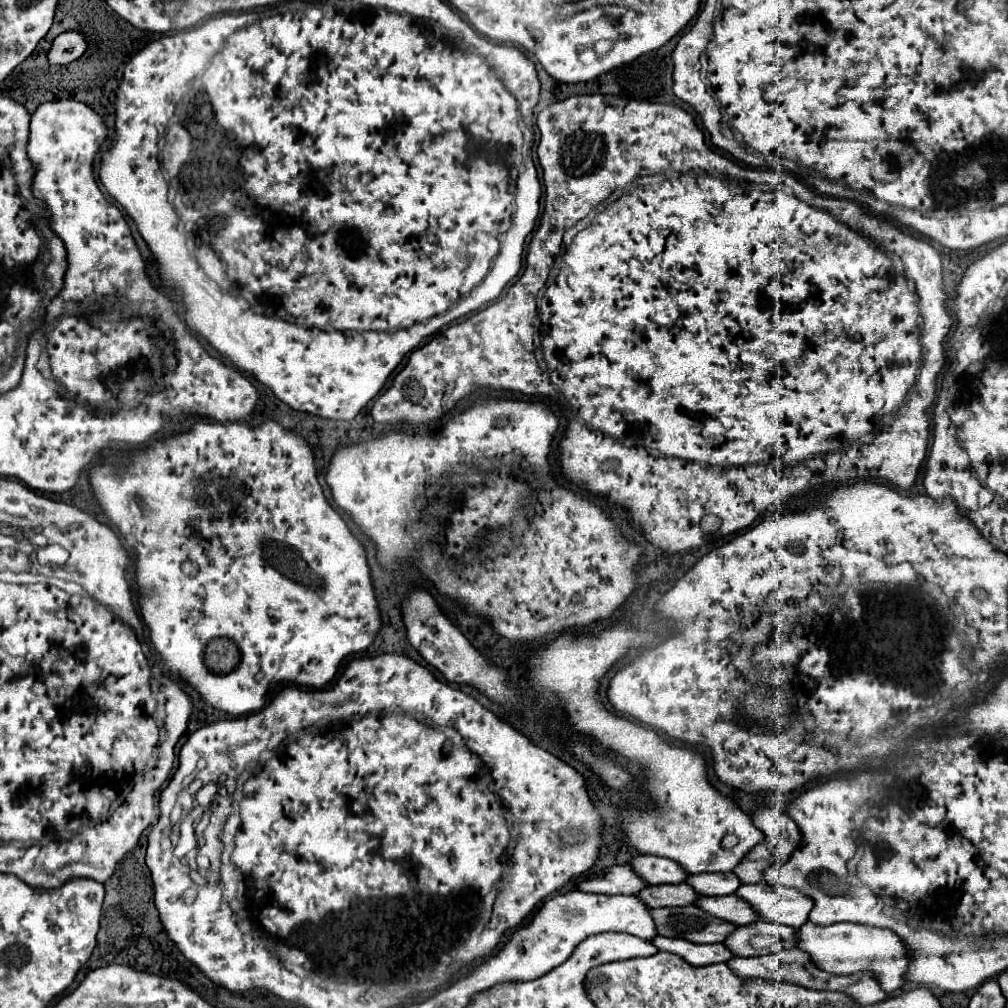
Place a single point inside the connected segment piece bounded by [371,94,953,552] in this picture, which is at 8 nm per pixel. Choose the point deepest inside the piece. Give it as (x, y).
(699, 318)

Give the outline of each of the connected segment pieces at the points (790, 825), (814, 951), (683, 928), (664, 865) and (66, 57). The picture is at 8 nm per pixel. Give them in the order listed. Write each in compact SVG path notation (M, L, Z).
M757 808L755 814L753 814L753 822L757 828L761 828L761 832L765 834L765 840L755 846L747 856L745 860L735 868L735 874L739 876L739 880L743 884L757 884L763 880L763 874L777 862L787 862L789 860L789 854L793 854L797 850L797 846L801 844L801 830L799 826L795 824L795 820L791 816L787 816L783 810L779 808Z
M807 922L799 928L797 948L811 954L813 962L817 962L819 968L831 974L851 974L859 970L871 970L877 974L877 980L881 982L883 990L889 994L905 984L905 972L911 962L909 948L893 930L861 926L853 922L839 922L839 924L829 924L829 926Z
M695 906L655 908L651 914L661 936L683 938L695 944L723 942L733 932L733 928L737 928L735 924L717 916L709 916L709 912Z
M651 854L637 856L631 862L631 866L639 876L643 876L653 886L683 884L689 878L689 872L685 872L685 868L681 868L681 864L677 864L675 860L669 860L669 858L661 858L661 856L651 856Z
M69 30L69 32L63 32L59 34L53 44L51 44L51 50L47 54L47 60L51 64L57 64L57 66L65 66L69 62L75 62L83 56L83 52L87 50L87 40L81 32L77 30Z

